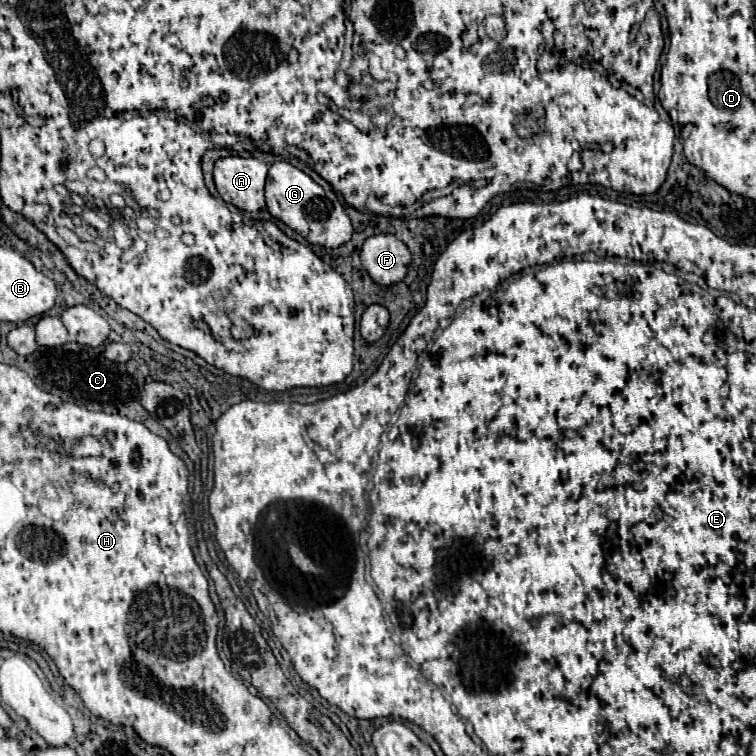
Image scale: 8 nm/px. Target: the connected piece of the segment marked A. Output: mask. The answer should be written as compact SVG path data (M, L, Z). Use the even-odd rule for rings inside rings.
M228 156L214 164L216 190L224 202L234 204L240 210L256 212L266 206L264 182L268 166L256 158Z

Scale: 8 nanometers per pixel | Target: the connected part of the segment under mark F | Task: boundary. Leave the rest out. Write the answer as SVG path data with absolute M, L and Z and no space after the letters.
M378 234L364 242L360 260L376 284L390 286L404 280L410 264L410 250L394 234Z

